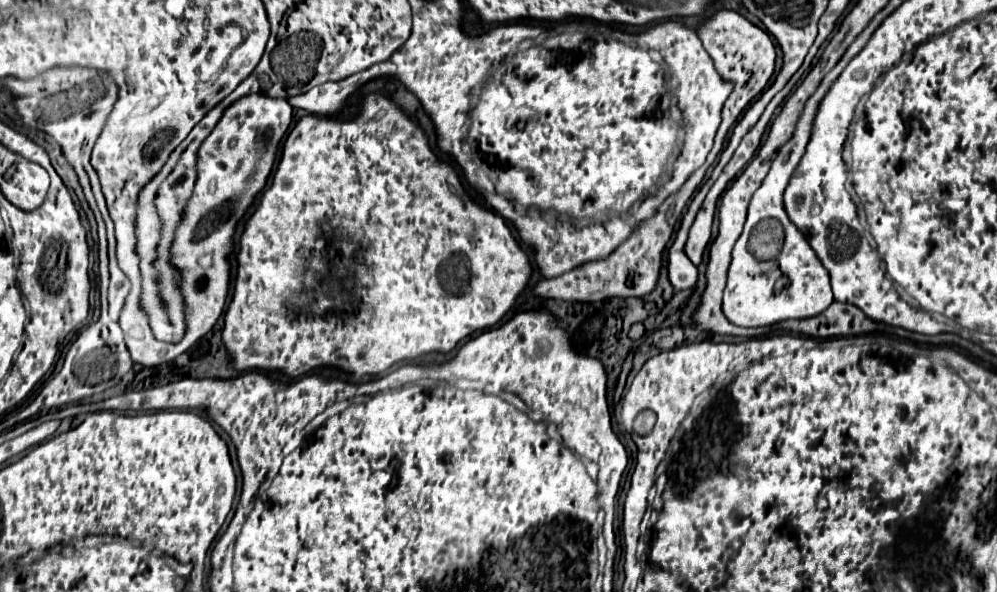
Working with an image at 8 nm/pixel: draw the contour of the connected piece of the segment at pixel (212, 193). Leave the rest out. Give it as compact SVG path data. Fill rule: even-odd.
M265 95L241 97L225 111L225 117L221 117L199 149L197 185L177 227L171 249L187 305L187 333L183 341L191 341L189 347L211 331L223 313L229 293L229 257L235 249L235 227L255 203L273 171L279 143L291 123L291 111L293 109L285 99L271 99ZM219 207L223 207L223 211L215 211Z

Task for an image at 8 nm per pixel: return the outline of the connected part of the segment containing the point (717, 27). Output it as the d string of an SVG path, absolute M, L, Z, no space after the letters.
M719 9L713 15L701 17L695 31L697 31L697 37L701 39L705 51L715 61L715 69L719 71L719 75L723 79L729 79L735 83L735 89L723 107L723 121L717 131L717 137L715 137L715 141L725 141L727 131L733 127L737 117L743 113L743 109L753 99L757 99L761 95L761 91L769 83L771 75L775 73L775 59L777 59L775 45L767 31L759 29L757 25L749 23L739 13L729 11L729 9Z

